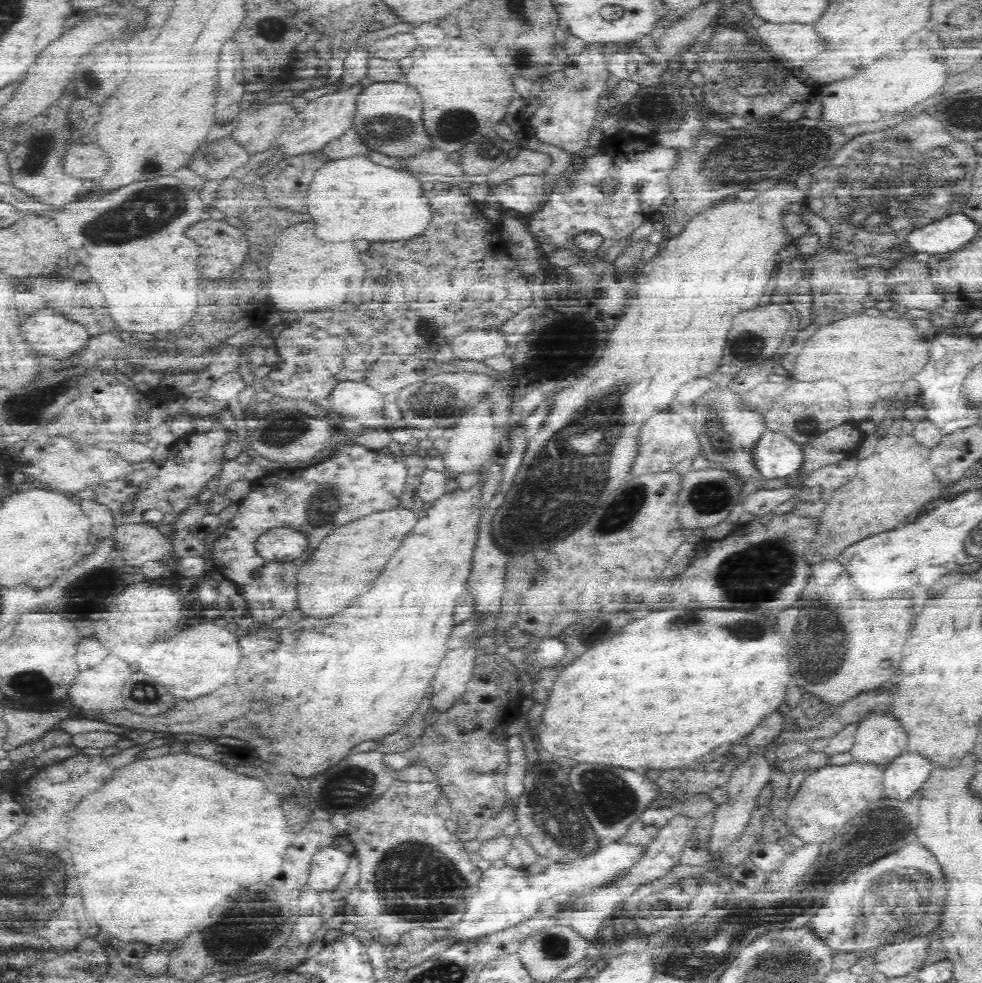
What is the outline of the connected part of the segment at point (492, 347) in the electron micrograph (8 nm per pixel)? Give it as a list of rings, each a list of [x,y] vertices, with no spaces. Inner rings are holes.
[[[470,329],[452,340],[451,350],[454,358],[467,361],[484,361],[500,356],[509,344],[501,330]]]

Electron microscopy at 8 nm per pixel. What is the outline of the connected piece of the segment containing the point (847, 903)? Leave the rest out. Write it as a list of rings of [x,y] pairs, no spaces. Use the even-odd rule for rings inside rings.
[[[914,842],[906,844],[898,852],[848,874],[848,878],[826,896],[810,924],[832,948],[862,954],[876,954],[881,944],[907,939],[920,934],[920,930],[930,934],[936,926],[936,914],[940,914],[940,906],[944,906],[944,878],[938,868],[926,848]]]

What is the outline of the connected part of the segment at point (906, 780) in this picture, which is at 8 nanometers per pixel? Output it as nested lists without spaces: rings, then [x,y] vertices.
[[[900,752],[896,758],[887,760],[885,766],[884,797],[902,799],[914,794],[914,788],[922,786],[936,762],[924,758],[920,752]]]

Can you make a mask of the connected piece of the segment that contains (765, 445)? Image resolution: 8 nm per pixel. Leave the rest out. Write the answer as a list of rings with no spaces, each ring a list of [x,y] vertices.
[[[766,428],[751,448],[751,459],[762,478],[786,478],[800,466],[803,454],[791,438]]]

